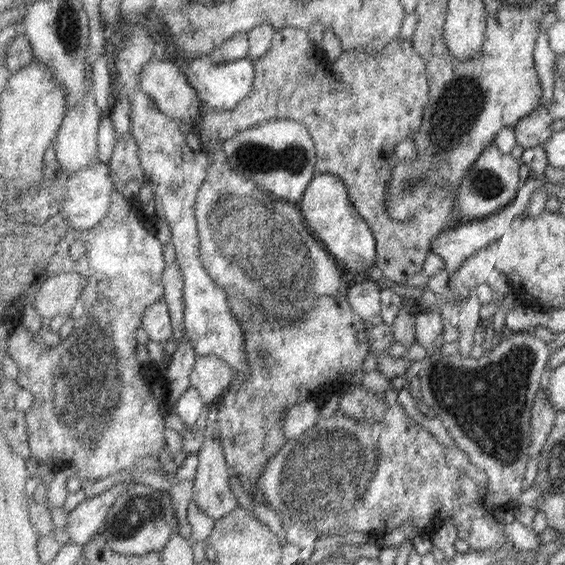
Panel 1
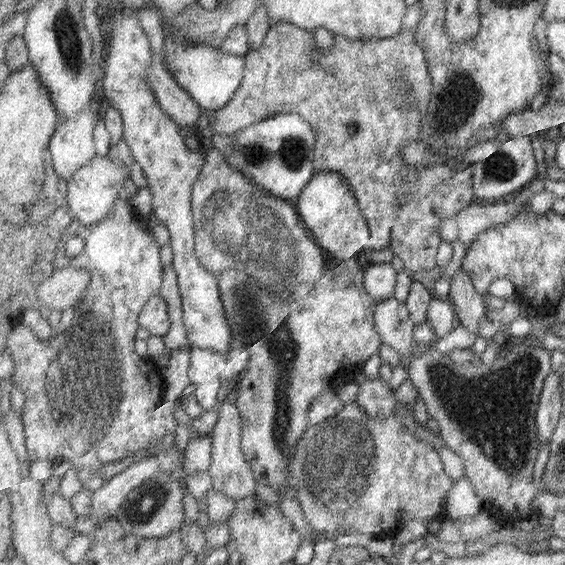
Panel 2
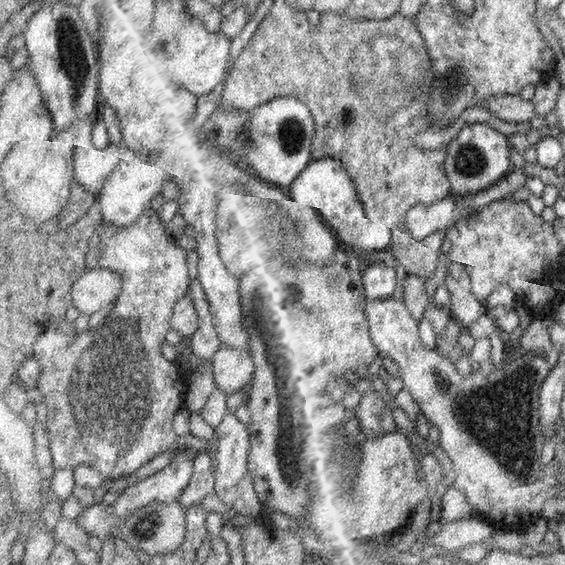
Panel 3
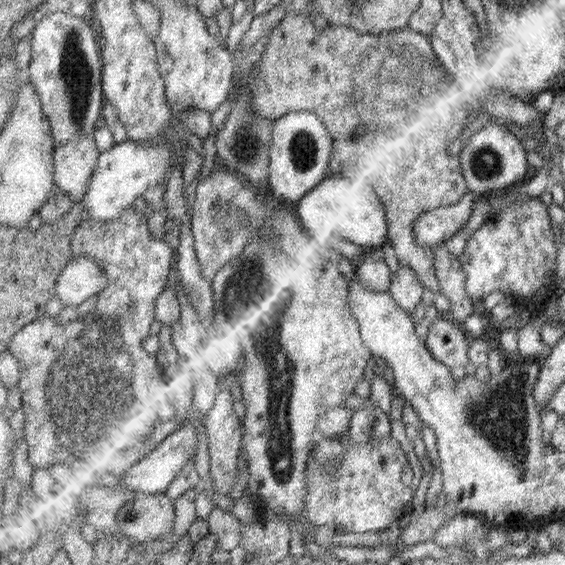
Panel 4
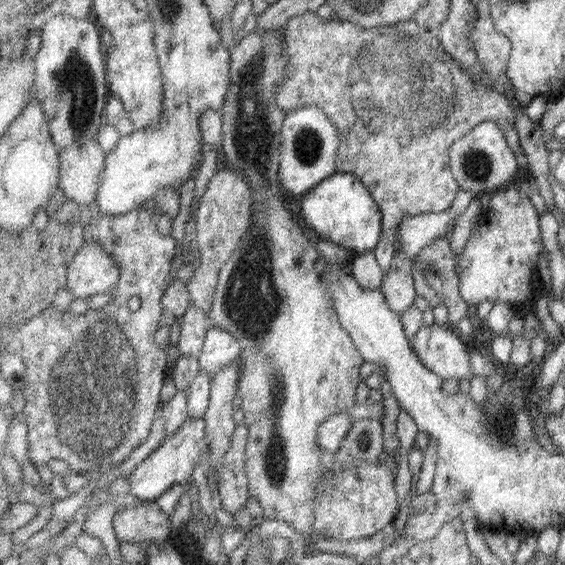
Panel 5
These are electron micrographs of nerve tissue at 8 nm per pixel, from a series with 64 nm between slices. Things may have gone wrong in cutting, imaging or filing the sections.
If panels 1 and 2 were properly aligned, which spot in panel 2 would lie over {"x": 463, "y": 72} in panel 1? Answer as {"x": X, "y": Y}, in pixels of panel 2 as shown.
{"x": 459, "y": 68}

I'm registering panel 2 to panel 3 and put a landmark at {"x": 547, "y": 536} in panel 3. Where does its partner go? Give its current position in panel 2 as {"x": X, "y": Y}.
{"x": 547, "y": 533}

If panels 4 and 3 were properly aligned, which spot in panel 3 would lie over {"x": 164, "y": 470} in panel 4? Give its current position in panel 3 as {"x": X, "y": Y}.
{"x": 174, "y": 485}

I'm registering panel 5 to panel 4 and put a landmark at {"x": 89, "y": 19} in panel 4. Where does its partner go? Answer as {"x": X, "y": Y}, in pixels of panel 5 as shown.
{"x": 94, "y": 14}

